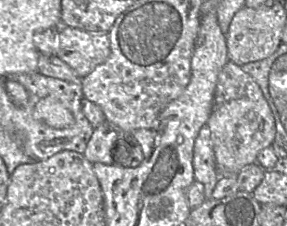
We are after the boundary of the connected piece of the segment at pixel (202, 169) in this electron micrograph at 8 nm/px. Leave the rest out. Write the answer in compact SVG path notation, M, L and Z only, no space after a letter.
M207 125L200 129L194 142L193 172L194 179L203 185L206 200L211 199L220 173L216 168L211 131Z

